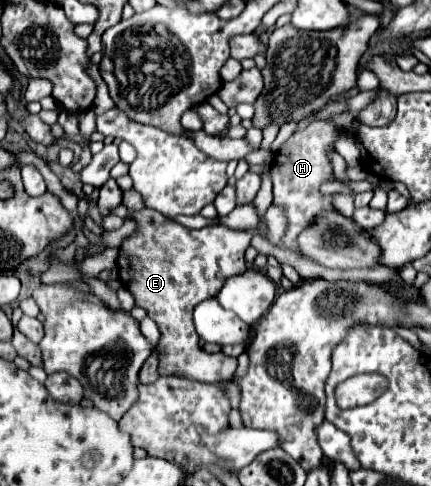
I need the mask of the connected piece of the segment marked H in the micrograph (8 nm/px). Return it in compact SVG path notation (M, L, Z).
M311 120L303 130L297 130L283 148L275 154L273 162L273 202L285 204L289 230L283 238L283 246L295 248L295 236L325 208L333 208L331 196L323 196L319 186L327 180L333 180L333 168L325 154L327 148L333 148L333 140L337 138L337 128L323 120Z

